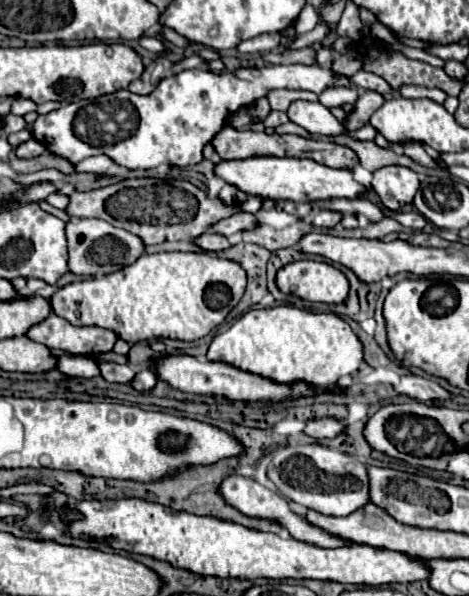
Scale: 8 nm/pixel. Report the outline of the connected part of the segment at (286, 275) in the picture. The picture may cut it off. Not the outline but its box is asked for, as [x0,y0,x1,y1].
[277,261,349,303]

